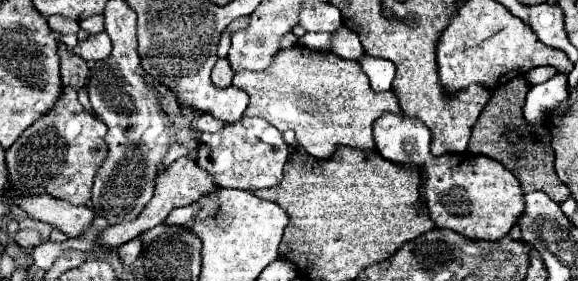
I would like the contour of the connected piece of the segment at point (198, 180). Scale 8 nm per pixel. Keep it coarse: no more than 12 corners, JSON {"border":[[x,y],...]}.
{"border":[[188,156],[162,170],[138,218],[100,232],[118,248],[214,188]]}

